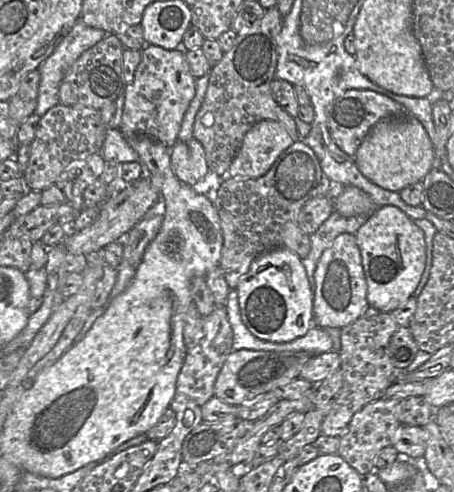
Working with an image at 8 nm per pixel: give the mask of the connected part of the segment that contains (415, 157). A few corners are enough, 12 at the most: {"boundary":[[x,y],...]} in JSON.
{"boundary":[[411,116],[378,121],[354,160],[379,187],[422,182],[434,146]]}

